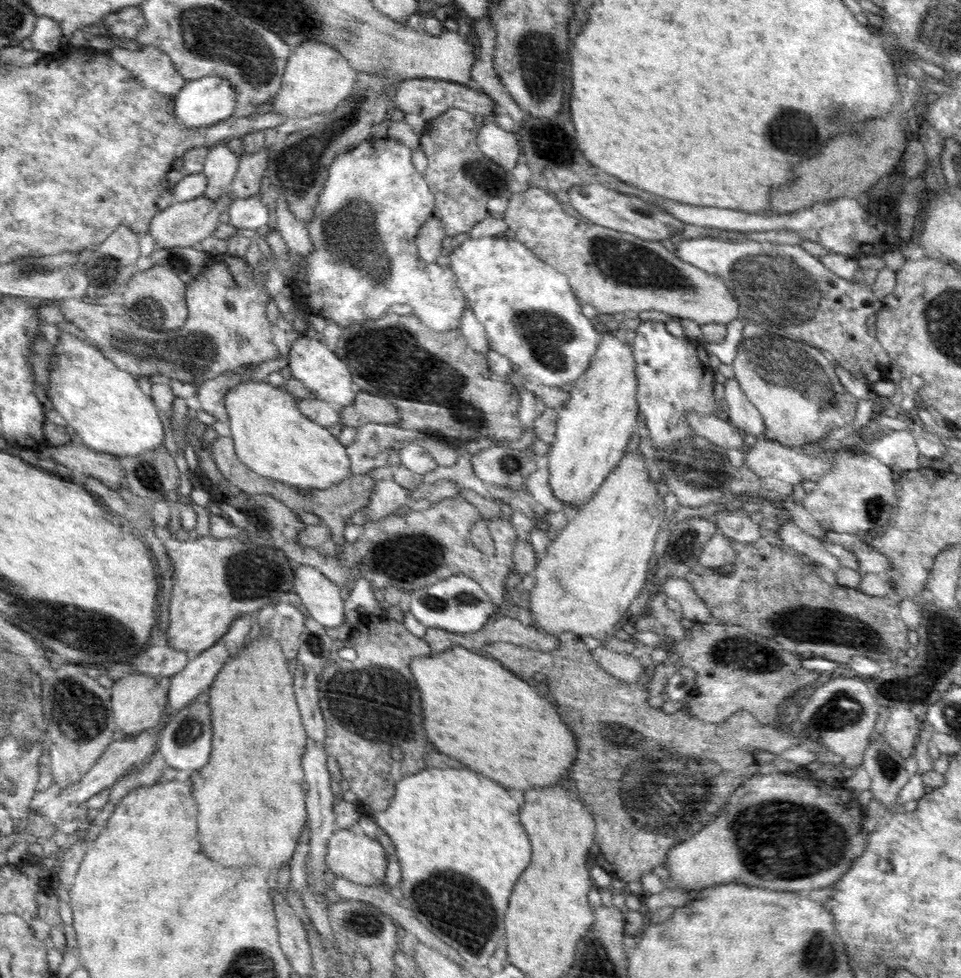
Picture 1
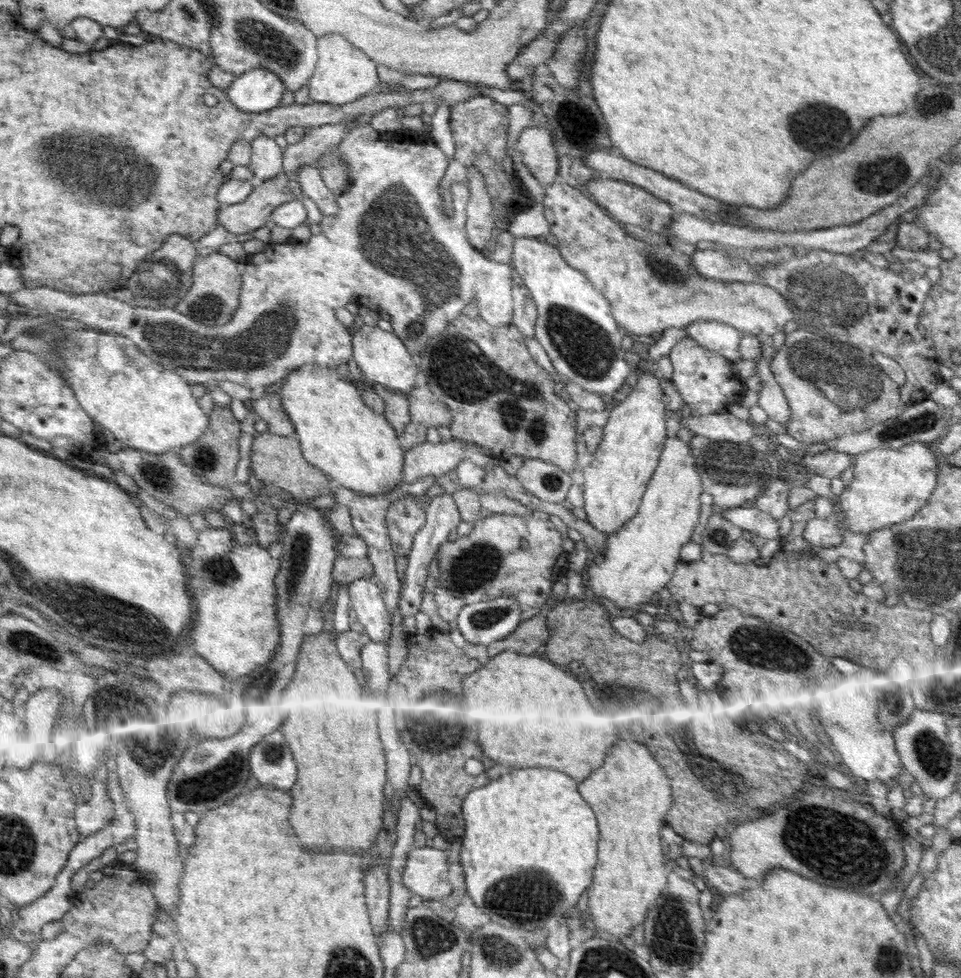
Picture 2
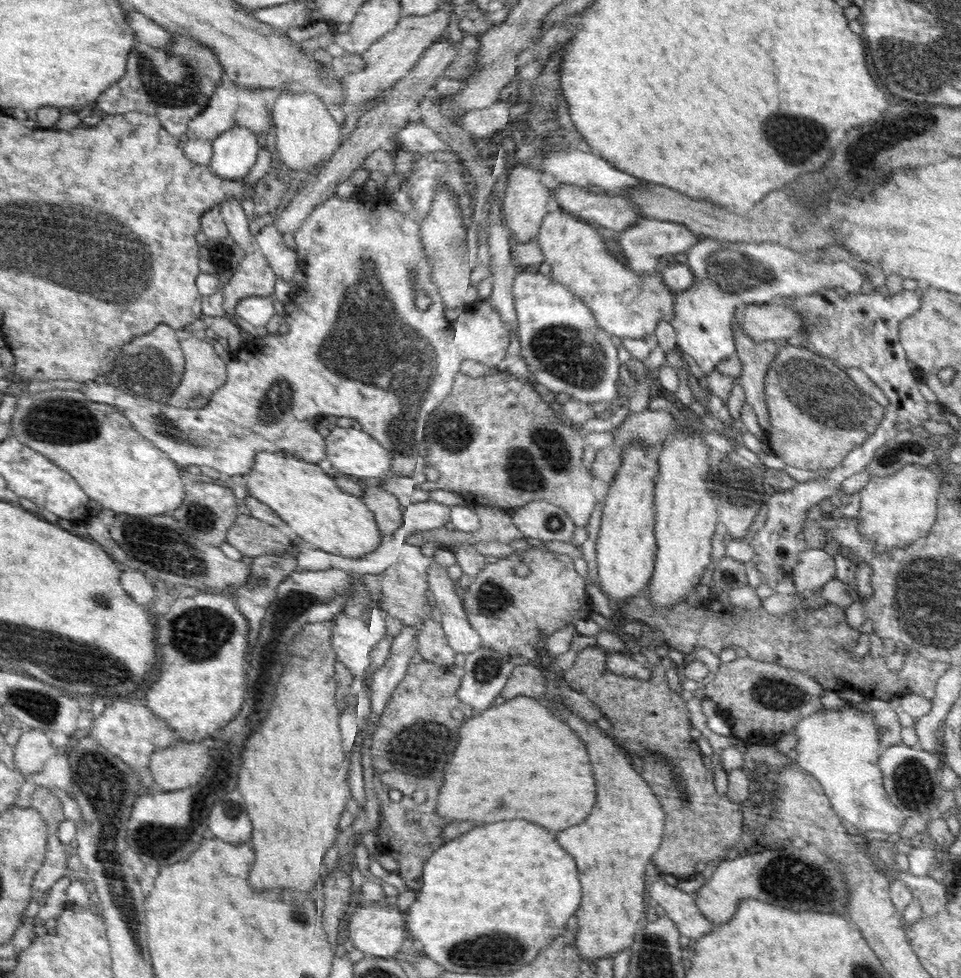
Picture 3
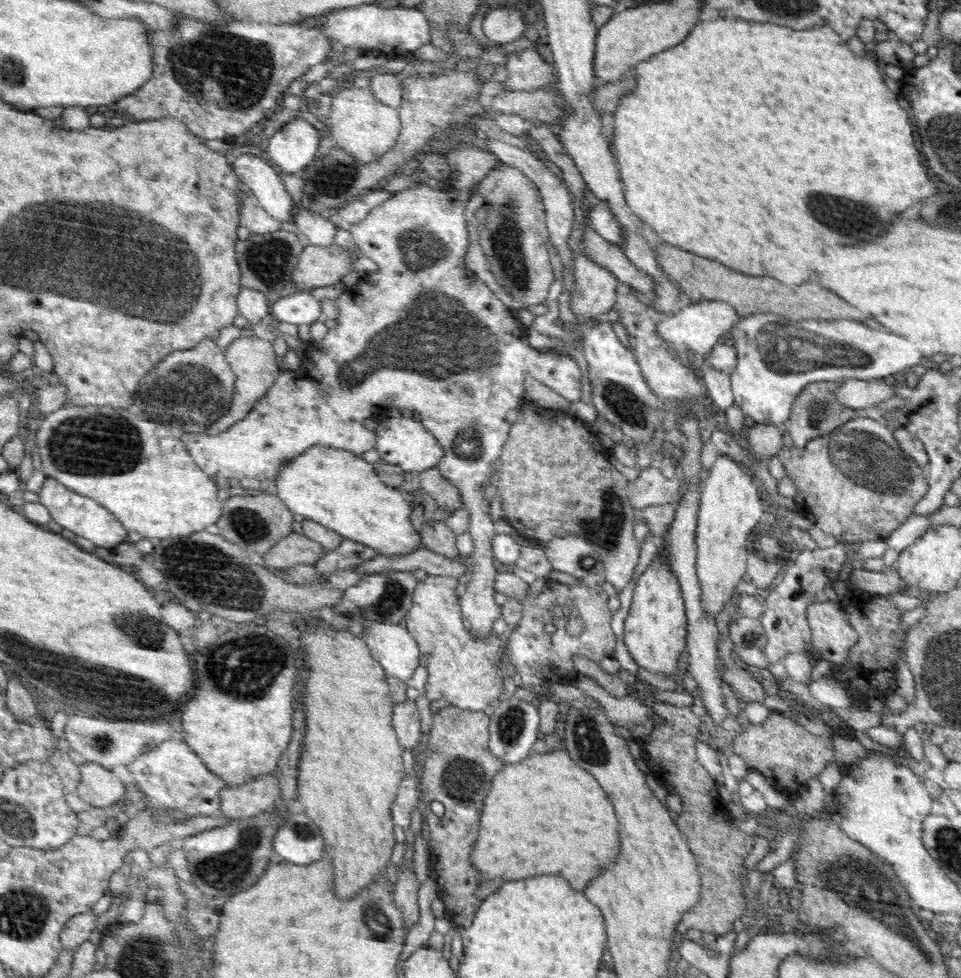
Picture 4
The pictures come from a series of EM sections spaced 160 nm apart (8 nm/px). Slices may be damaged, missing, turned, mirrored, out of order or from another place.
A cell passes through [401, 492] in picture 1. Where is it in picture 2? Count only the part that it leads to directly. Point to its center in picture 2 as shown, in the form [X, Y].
[442, 516]

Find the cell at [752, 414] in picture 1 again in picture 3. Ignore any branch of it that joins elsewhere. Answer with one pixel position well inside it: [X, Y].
[755, 359]

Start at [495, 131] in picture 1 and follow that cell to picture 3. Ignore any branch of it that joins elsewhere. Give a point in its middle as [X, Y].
[526, 204]

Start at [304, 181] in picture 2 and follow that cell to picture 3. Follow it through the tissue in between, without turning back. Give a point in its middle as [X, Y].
[284, 261]

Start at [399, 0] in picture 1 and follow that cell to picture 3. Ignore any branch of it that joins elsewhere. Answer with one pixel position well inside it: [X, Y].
[378, 18]

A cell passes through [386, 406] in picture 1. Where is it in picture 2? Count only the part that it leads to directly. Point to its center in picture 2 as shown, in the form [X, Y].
[423, 406]

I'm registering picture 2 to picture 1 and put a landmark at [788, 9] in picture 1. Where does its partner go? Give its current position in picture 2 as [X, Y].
[823, 9]

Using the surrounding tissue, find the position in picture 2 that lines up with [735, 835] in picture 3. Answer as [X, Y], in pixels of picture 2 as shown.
[749, 794]

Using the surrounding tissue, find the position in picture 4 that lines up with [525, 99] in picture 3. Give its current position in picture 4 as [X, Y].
[593, 171]

